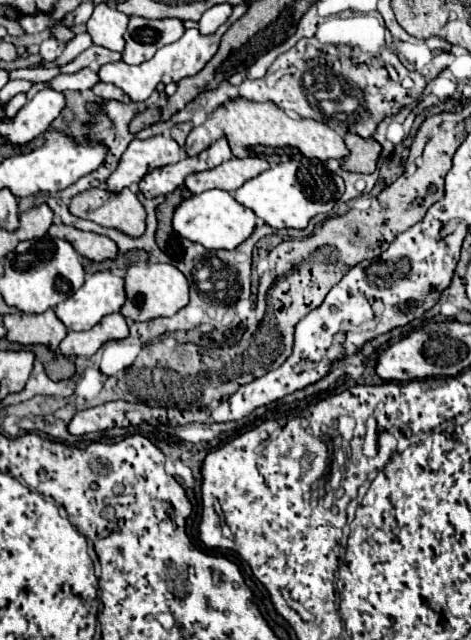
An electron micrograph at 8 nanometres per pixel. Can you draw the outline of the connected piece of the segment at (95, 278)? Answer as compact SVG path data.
M99 271L93 273L91 277L85 279L83 287L77 289L67 301L59 303L55 307L55 315L59 321L69 329L69 331L87 331L93 325L97 325L105 315L117 313L123 307L125 301L125 291L123 291L123 279L113 275L111 271Z

